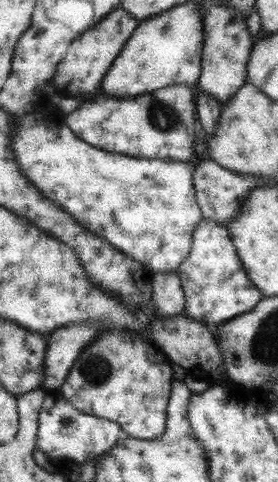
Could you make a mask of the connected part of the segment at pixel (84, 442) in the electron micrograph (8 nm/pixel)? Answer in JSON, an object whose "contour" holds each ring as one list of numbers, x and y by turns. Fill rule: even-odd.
{"contour":[[48,391,44,396,38,414,36,448,52,459,71,460,75,463,95,459,111,450,115,443,125,436,127,434,123,432,118,422,100,416,83,414,80,410,73,408,73,405,65,400,60,391],[73,420,77,422,77,430,71,436,61,434,61,424,69,424]]}

